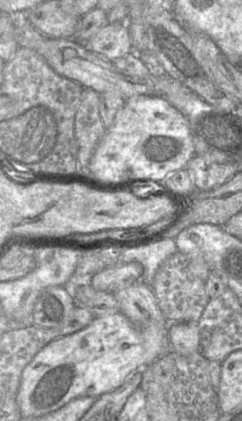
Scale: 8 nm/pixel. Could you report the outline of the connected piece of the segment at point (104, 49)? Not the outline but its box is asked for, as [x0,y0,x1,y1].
[86,22,132,61]

